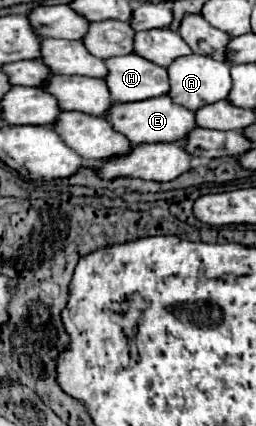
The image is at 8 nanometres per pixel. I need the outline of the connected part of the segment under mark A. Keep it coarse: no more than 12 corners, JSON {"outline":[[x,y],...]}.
{"outline":[[191,54],[175,60],[169,96],[199,110],[225,100],[229,64]]}

